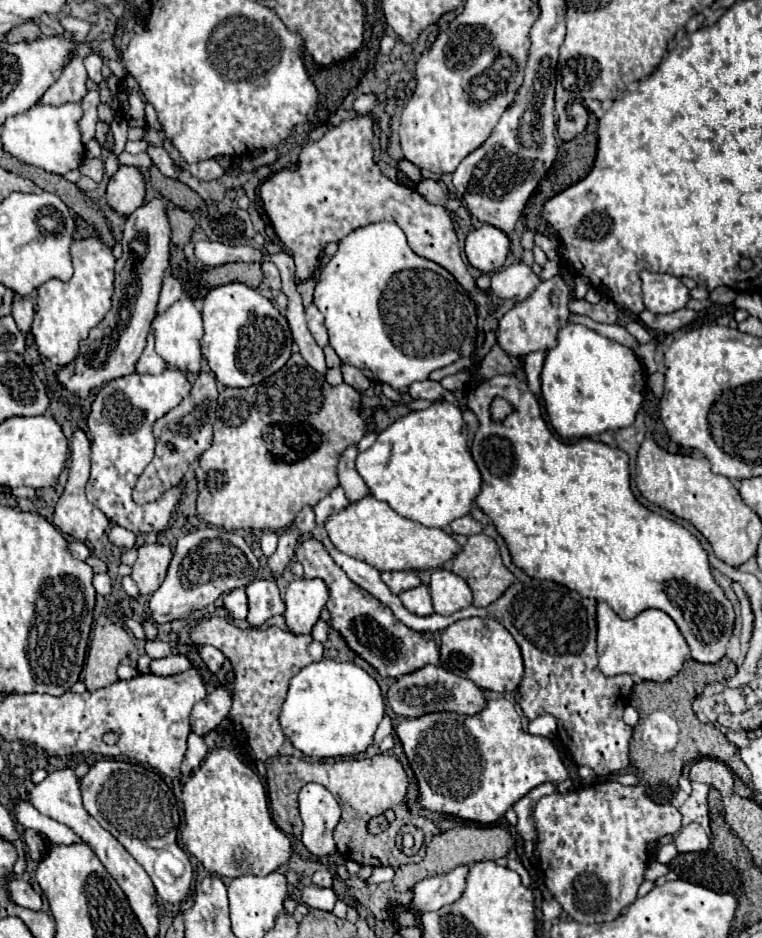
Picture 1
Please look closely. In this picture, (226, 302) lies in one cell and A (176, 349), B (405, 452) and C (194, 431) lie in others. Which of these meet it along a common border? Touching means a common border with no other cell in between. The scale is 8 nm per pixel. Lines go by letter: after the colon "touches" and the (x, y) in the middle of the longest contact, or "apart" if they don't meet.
A: touches (202, 337)
B: apart
C: touches (213, 374)

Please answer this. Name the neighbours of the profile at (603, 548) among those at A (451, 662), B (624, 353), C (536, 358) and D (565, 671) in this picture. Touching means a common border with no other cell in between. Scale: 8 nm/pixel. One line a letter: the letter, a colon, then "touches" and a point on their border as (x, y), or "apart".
A: apart
B: touches (573, 440)
C: touches (531, 391)
D: touches (565, 587)

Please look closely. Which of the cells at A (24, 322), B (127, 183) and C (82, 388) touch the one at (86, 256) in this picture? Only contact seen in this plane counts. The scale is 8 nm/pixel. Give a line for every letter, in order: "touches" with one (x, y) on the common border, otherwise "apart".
A: touches (34, 315)
B: apart
C: touches (102, 319)

